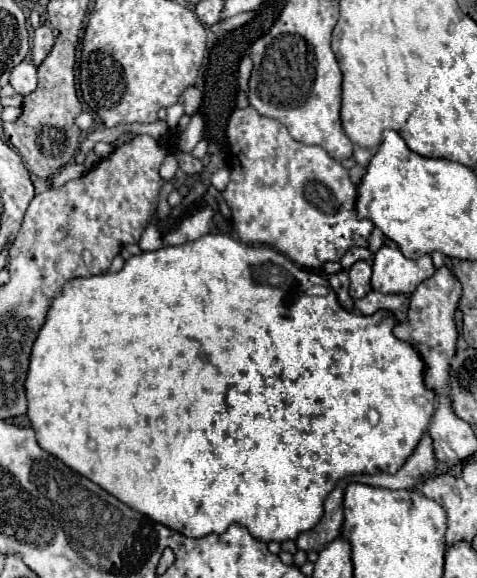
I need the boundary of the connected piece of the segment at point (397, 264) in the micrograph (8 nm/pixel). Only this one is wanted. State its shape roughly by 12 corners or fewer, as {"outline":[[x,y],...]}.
{"outline":[[397,246],[373,258],[371,286],[411,294],[433,272],[429,254],[405,258]]}

